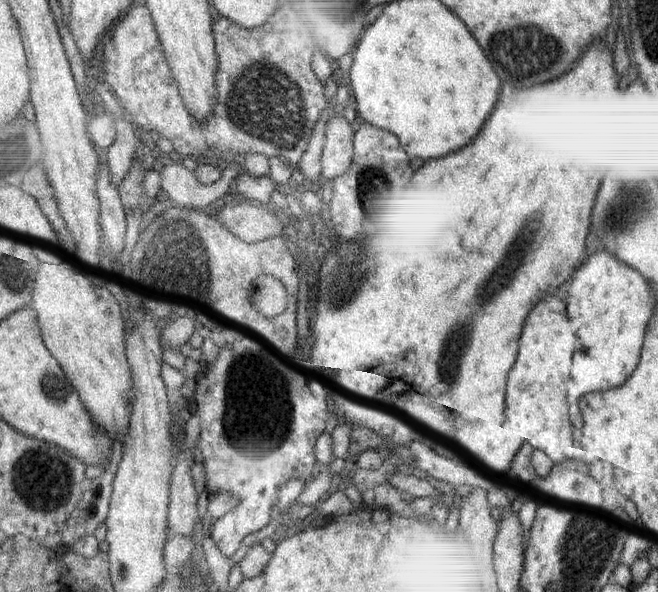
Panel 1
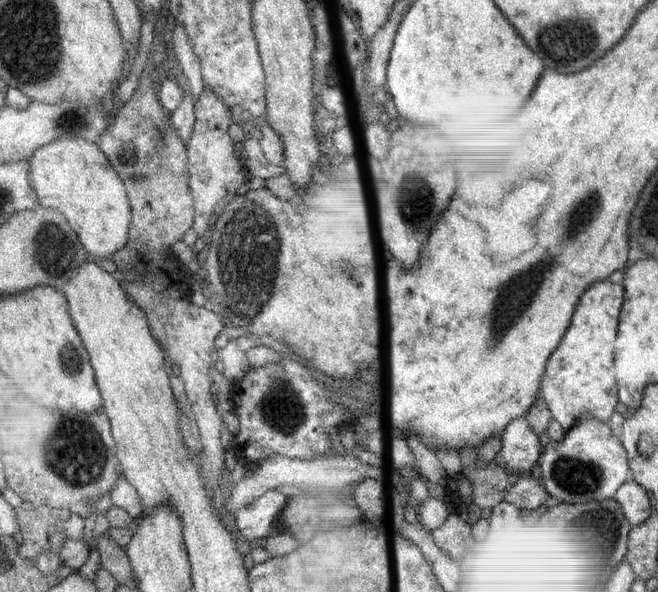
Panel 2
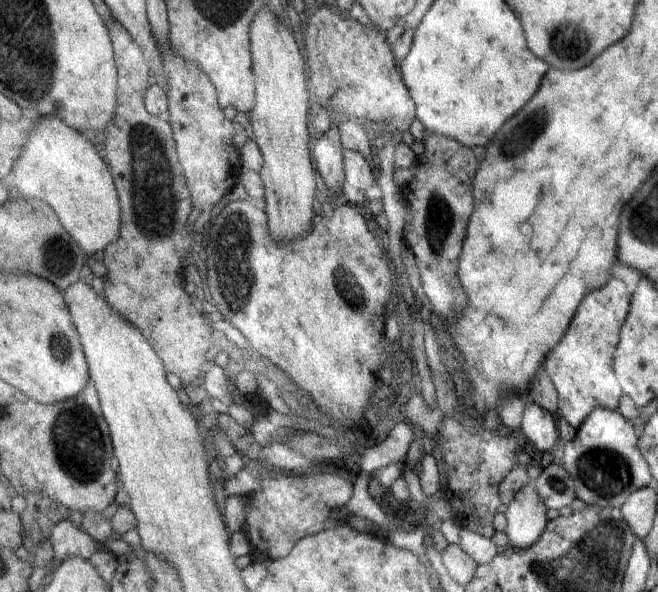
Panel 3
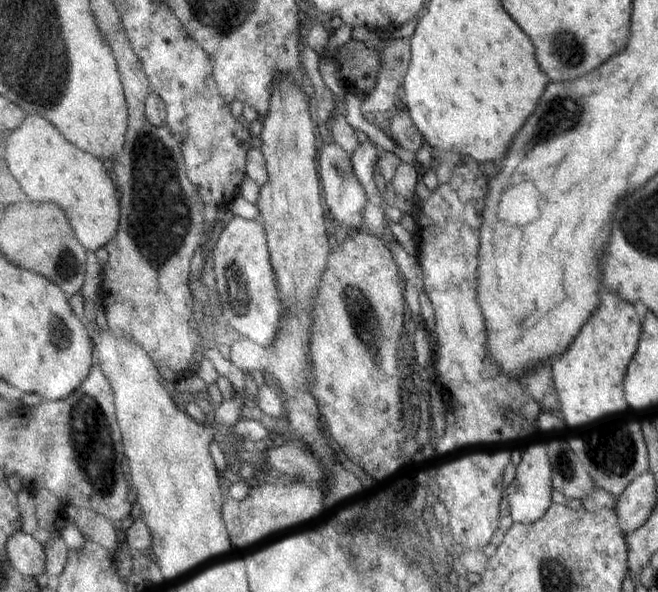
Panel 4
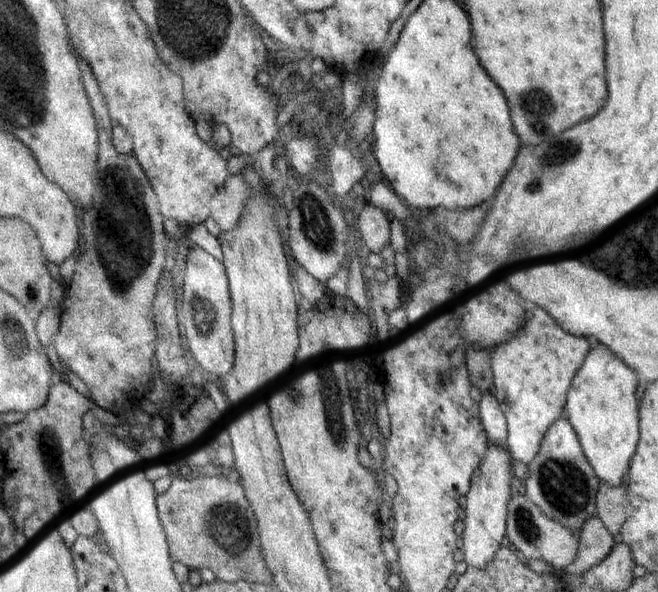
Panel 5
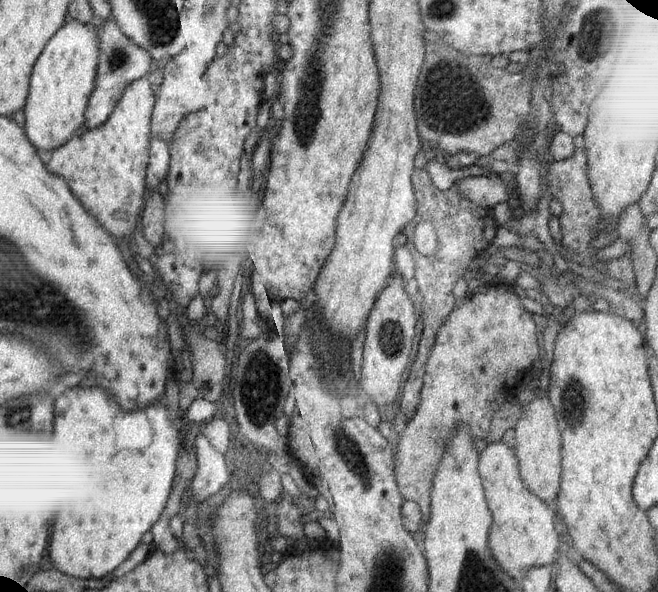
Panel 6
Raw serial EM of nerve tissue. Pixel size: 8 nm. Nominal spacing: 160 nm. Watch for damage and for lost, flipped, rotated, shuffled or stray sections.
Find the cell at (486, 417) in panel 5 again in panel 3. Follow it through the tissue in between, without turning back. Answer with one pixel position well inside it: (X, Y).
(542, 428)

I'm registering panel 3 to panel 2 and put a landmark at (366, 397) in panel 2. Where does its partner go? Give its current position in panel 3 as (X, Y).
(348, 399)

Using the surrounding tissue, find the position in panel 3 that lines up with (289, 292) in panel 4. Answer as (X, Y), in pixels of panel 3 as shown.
(285, 281)

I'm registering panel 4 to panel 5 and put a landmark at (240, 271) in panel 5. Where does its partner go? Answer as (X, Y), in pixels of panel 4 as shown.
(279, 238)

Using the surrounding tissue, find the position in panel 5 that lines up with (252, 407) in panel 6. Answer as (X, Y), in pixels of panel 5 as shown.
(332, 220)

